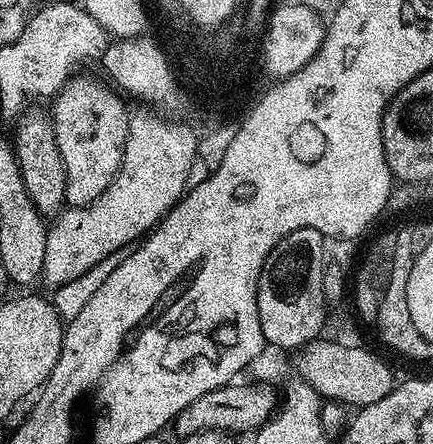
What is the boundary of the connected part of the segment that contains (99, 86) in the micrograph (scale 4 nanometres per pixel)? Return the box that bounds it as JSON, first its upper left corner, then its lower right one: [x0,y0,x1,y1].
[49,76,131,207]

